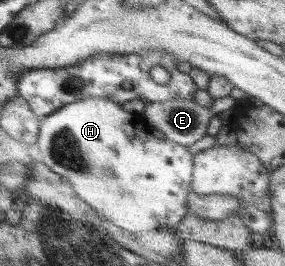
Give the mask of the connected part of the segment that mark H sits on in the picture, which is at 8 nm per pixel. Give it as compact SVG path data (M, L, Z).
M85 98L71 102L70 104L65 104L40 120L38 148L40 148L40 152L42 152L42 162L44 162L44 166L48 166L50 170L54 170L54 173L72 183L72 189L76 191L78 197L85 203L88 203L92 209L98 211L102 217L112 222L112 224L133 233L153 231L160 228L173 230L180 224L182 217L188 212L188 200L186 200L186 197L188 197L188 191L191 190L193 154L188 151L187 147L170 139L165 138L158 140L157 137L150 138L150 136L148 136L148 128L144 128L140 122L132 124L132 118L134 118L134 113L125 111L122 109L122 105L106 98Z

